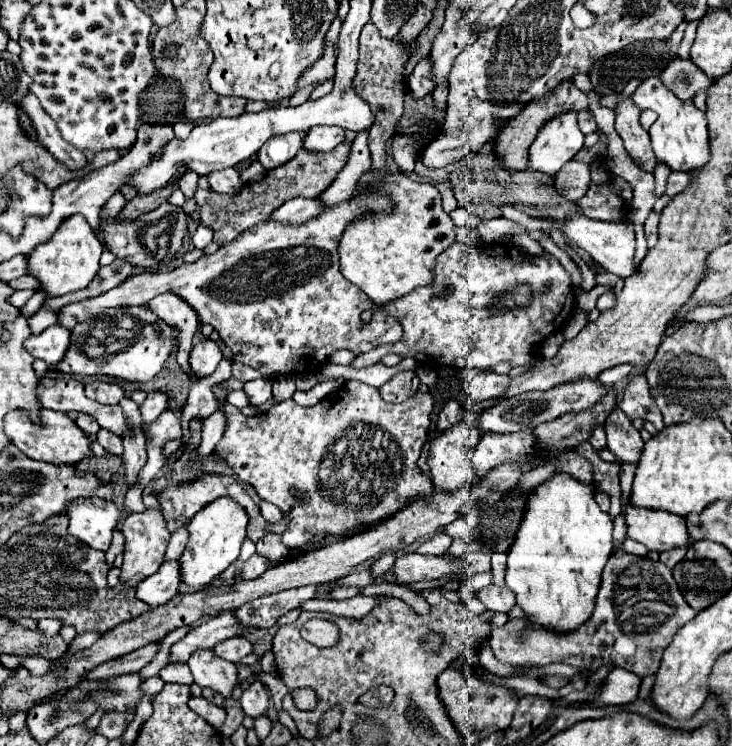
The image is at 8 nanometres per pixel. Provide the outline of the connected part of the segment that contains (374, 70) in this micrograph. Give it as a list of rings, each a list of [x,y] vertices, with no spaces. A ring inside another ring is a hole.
[[[371,22],[363,26],[359,36],[359,60],[357,60],[357,74],[353,78],[353,88],[371,106],[375,116],[375,122],[369,130],[369,150],[373,160],[371,170],[379,170],[385,166],[387,140],[395,134],[395,124],[403,114],[403,96],[407,92],[405,62],[407,56],[399,50],[397,42],[381,38],[377,34],[377,28]]]

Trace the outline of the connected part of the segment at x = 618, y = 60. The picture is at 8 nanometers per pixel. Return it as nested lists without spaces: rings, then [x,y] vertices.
[[[643,40],[643,42],[635,42],[629,44],[625,50],[619,50],[615,54],[609,54],[601,60],[597,60],[591,68],[591,86],[595,88],[595,94],[599,98],[621,92],[623,86],[627,86],[631,80],[645,80],[649,76],[659,76],[663,72],[663,68],[675,60],[673,54],[669,54],[669,46],[667,40]]]

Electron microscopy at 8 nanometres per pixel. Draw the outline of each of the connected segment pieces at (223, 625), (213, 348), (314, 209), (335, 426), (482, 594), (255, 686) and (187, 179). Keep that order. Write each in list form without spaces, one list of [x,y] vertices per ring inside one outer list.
[[[221,612],[221,614],[205,620],[197,628],[193,628],[191,632],[187,632],[187,636],[183,640],[173,644],[171,662],[187,662],[189,656],[197,648],[213,648],[227,638],[243,636],[243,634],[255,632],[255,630],[257,630],[255,626],[241,624],[241,620],[237,618],[235,612]]]
[[[203,338],[203,340],[201,340],[199,344],[195,344],[193,350],[191,350],[189,362],[191,362],[191,370],[195,370],[193,376],[203,378],[203,376],[213,374],[215,368],[219,366],[221,358],[223,358],[221,346],[219,346],[215,340],[211,340],[211,338]]]
[[[295,198],[279,206],[273,214],[271,220],[277,224],[289,224],[289,226],[299,226],[311,220],[321,212],[321,202],[317,200],[307,200],[307,198]]]
[[[351,380],[309,408],[299,406],[293,400],[285,400],[267,412],[249,418],[235,406],[223,404],[221,410],[227,424],[215,452],[243,482],[257,490],[261,500],[283,510],[289,524],[281,534],[281,542],[291,548],[301,548],[311,544],[315,536],[335,536],[359,524],[377,522],[401,510],[409,500],[431,494],[433,484],[423,476],[417,460],[431,424],[433,402],[431,394],[417,392],[401,404],[389,404],[381,398],[379,388]]]
[[[495,584],[479,590],[477,598],[485,604],[485,608],[489,608],[493,612],[505,612],[507,614],[515,606],[515,594],[511,590],[495,586]]]
[[[255,680],[241,696],[241,706],[243,706],[243,712],[251,718],[257,718],[257,716],[263,716],[265,710],[267,710],[267,702],[269,702],[269,694],[267,694],[267,688],[263,682]]]
[[[185,172],[179,180],[179,188],[185,194],[185,198],[193,198],[195,190],[197,190],[197,182],[199,182],[199,174],[197,172]]]

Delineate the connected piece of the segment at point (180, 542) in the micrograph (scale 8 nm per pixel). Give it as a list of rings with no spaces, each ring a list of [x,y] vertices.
[[[189,520],[185,522],[185,526],[181,526],[177,532],[173,532],[171,536],[171,542],[167,546],[167,552],[165,552],[165,560],[177,560],[181,558],[183,550],[185,550],[185,544],[187,544],[187,538],[189,538]]]

